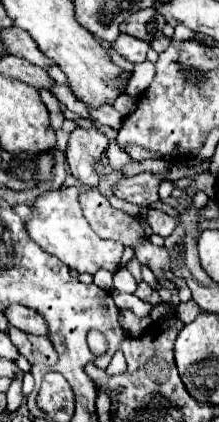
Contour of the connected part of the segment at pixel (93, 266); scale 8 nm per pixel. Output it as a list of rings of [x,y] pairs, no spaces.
[[[59,188],[59,190],[49,190],[37,196],[37,200],[31,206],[31,216],[25,220],[25,228],[31,240],[77,272],[95,274],[101,268],[115,272],[119,266],[123,248],[119,242],[103,240],[91,230],[85,216],[81,214],[77,196],[79,196],[77,188]]]

